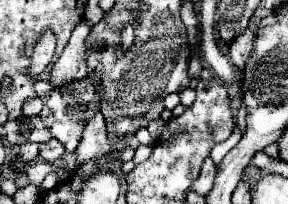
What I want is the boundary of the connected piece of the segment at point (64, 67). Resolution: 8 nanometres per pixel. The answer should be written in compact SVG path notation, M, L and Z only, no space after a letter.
M83 19L79 25L75 25L67 47L63 49L59 59L53 63L51 77L49 77L49 81L53 85L63 85L63 83L87 77L87 61L85 61L87 47L85 45L87 45L89 31L91 31L91 25L87 19Z

